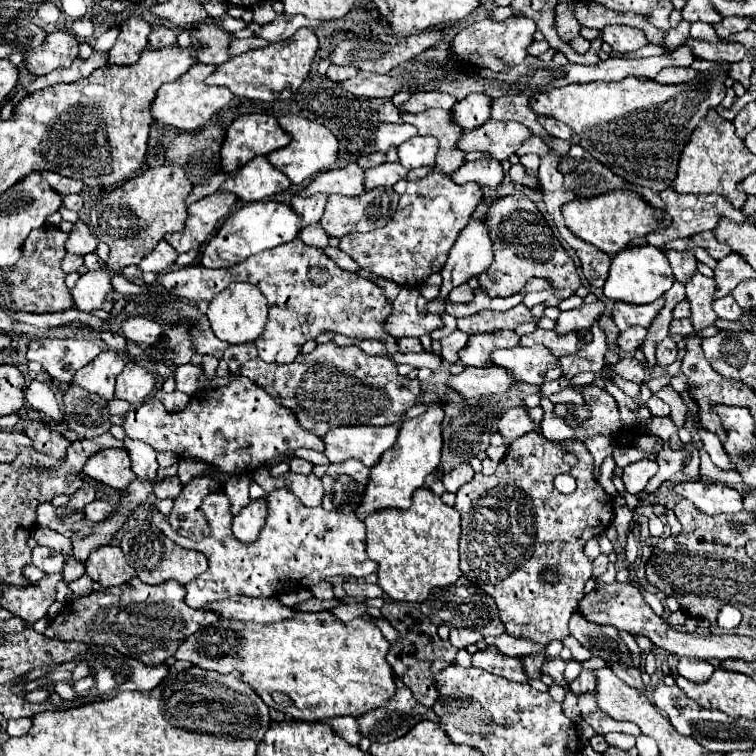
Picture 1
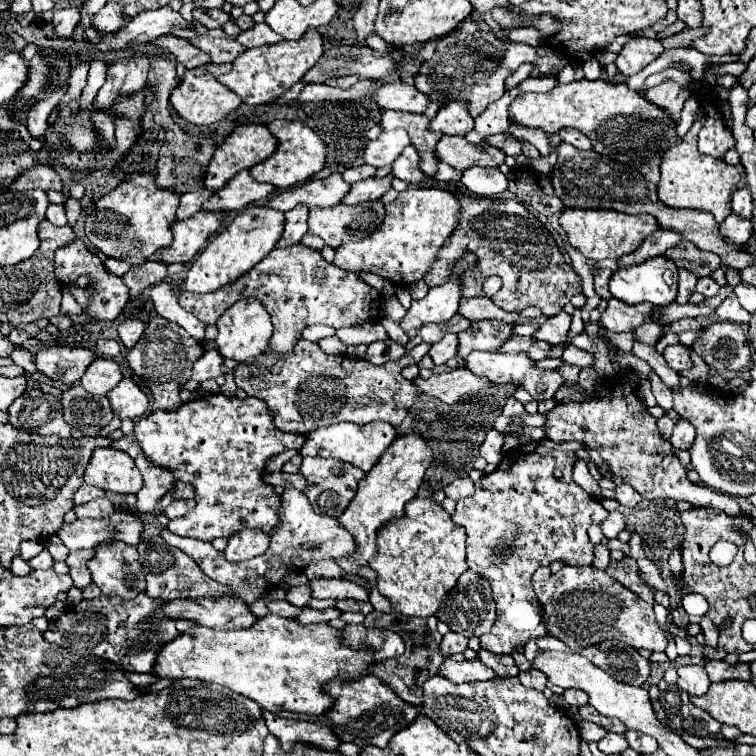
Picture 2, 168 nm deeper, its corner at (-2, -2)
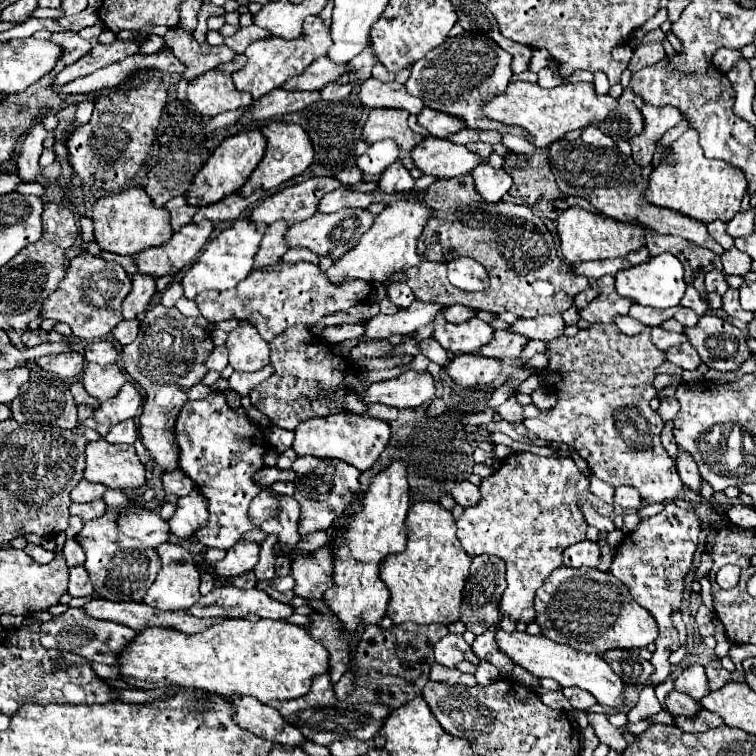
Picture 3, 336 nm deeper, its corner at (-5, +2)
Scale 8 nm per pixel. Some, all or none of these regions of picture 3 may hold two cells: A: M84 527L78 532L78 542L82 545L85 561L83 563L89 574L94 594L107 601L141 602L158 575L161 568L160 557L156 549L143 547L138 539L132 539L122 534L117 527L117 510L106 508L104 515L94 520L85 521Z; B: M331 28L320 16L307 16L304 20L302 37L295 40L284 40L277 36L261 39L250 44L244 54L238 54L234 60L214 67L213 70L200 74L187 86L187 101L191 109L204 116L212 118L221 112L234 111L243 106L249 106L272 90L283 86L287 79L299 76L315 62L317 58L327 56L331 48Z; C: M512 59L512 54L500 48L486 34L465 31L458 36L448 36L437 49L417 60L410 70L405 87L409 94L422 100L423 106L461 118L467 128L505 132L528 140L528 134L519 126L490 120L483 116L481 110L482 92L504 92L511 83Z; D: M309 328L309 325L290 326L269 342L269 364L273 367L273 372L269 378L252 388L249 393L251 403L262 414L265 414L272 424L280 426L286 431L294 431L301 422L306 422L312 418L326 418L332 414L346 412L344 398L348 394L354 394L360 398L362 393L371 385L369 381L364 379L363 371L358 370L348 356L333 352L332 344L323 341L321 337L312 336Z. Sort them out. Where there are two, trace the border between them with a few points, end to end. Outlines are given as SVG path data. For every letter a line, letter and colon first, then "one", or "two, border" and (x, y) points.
A: one
B: two, border (243, 54), (246, 61), (231, 75), (231, 79), (238, 89), (246, 91), (253, 100)
C: one
D: one

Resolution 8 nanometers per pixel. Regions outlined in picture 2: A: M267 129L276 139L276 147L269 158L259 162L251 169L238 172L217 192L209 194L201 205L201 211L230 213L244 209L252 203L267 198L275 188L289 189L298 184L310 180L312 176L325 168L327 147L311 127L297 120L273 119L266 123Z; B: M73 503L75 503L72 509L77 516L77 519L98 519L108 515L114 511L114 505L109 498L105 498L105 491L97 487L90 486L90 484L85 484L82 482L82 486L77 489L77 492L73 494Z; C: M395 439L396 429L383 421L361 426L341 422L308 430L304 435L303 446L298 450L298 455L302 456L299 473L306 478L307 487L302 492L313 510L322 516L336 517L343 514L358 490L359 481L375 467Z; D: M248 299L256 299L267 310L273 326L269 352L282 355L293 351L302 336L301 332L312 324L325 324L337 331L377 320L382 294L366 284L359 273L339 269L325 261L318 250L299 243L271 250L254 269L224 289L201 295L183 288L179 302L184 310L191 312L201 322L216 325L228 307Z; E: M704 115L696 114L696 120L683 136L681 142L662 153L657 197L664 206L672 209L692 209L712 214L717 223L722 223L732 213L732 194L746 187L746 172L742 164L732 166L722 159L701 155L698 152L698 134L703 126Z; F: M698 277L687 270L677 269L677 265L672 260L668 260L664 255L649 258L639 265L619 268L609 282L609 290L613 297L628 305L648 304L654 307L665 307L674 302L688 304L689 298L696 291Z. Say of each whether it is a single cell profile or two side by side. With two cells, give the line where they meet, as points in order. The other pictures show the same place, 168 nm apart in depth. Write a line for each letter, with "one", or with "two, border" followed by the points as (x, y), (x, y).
A: two, border (250, 169), (249, 173), (257, 181), (270, 183), (275, 187)
B: two, border (104, 497), (99, 496), (85, 503), (75, 505)
C: two, border (302, 457), (336, 457), (359, 467), (365, 473)
D: one
E: one
F: two, border (679, 270), (677, 272), (676, 301)

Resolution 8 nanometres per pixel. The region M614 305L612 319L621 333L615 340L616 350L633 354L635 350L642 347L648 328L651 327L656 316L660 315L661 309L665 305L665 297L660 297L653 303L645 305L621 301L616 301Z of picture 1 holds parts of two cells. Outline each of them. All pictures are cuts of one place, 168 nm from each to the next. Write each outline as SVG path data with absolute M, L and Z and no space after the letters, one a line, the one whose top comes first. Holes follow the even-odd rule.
M660 297L653 303L645 305L629 304L621 301L616 301L614 305L612 319L620 332L627 330L631 326L648 329L656 316L660 315L661 309L665 305L665 297Z
M631 326L627 330L620 332L615 340L617 351L633 354L635 350L642 347L645 338L647 337L648 329L643 327Z

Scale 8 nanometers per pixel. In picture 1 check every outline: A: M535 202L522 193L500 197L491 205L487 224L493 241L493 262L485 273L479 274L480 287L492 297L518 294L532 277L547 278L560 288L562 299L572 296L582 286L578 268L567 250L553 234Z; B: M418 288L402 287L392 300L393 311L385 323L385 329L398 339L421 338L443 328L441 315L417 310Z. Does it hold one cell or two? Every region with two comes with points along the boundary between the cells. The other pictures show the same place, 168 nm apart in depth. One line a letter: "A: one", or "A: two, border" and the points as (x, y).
A: one
B: one

